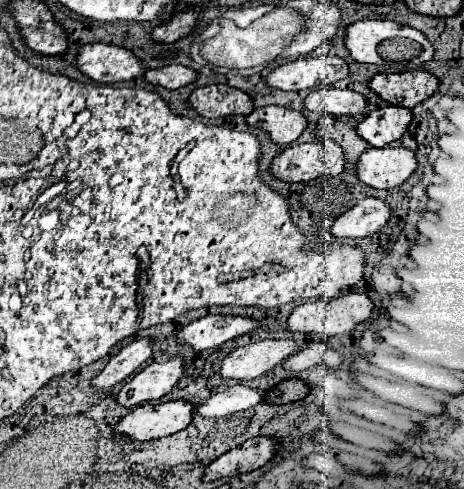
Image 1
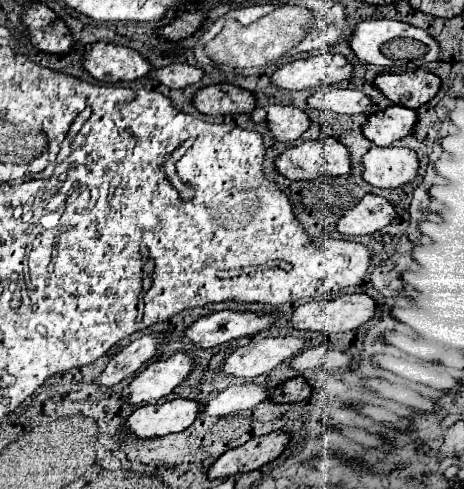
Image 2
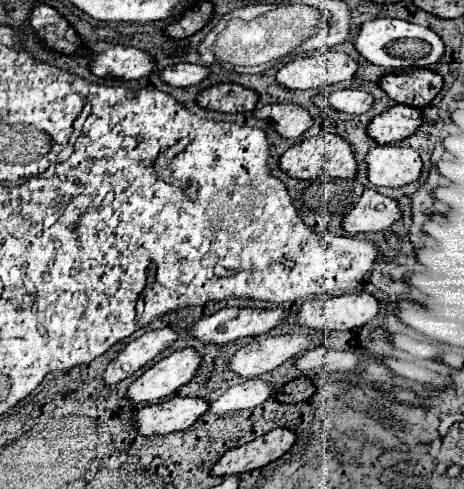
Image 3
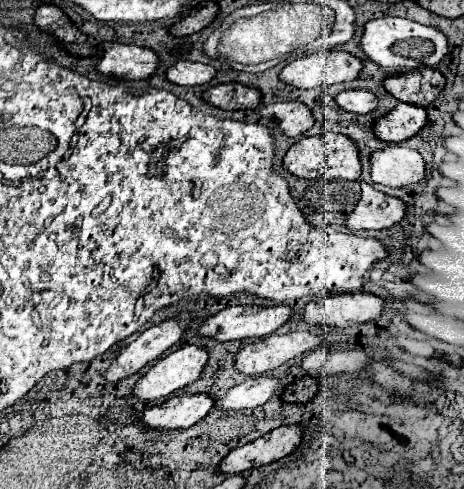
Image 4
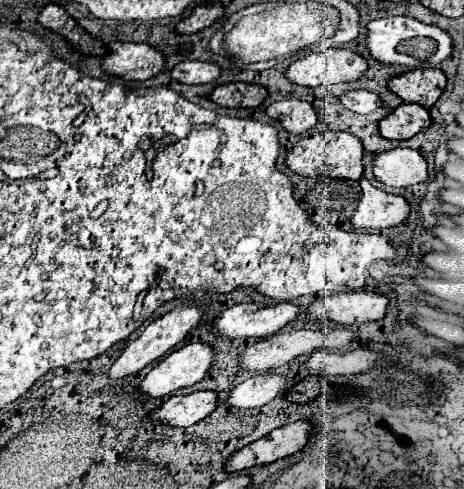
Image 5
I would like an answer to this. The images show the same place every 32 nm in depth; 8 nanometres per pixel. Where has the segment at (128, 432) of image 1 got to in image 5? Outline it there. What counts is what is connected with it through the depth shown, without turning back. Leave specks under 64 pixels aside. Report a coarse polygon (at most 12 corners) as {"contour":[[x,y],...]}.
{"contour":[[218,392],[170,396],[150,416],[192,426],[218,408]]}

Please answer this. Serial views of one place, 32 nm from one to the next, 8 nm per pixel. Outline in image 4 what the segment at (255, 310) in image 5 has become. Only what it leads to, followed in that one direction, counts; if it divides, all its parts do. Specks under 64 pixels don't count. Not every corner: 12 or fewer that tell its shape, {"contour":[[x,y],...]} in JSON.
{"contour":[[230,306],[204,320],[200,336],[264,338],[284,326],[292,306]]}

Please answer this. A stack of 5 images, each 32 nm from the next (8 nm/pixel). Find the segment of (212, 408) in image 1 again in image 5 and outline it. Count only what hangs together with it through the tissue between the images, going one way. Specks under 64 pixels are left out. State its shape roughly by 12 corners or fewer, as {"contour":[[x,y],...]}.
{"contour":[[258,374],[232,390],[228,404],[258,408],[290,390],[284,374]]}

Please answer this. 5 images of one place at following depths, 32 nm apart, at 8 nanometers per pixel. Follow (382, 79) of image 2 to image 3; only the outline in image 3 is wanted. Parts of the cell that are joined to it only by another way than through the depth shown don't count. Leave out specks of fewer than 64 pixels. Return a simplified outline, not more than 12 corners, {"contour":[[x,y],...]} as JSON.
{"contour":[[430,68],[384,76],[380,86],[400,104],[424,108],[444,78]]}

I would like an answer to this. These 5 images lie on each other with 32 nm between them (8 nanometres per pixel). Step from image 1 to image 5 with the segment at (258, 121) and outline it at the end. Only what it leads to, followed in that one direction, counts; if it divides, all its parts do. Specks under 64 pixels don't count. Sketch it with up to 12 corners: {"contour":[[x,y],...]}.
{"contour":[[306,100],[274,102],[270,118],[290,134],[302,134],[318,122],[316,108]]}

